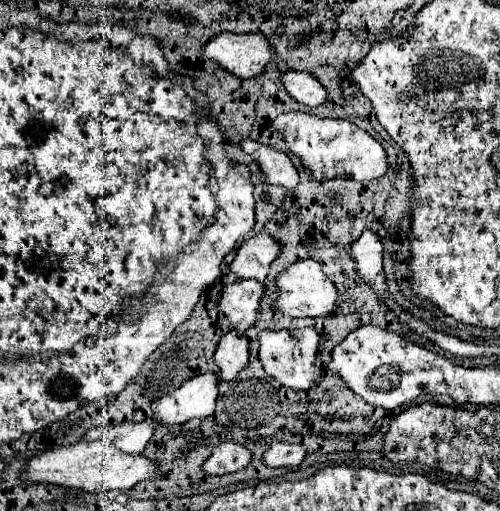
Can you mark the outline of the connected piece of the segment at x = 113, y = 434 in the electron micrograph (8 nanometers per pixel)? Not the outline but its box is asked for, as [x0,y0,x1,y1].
[85,419,157,453]

